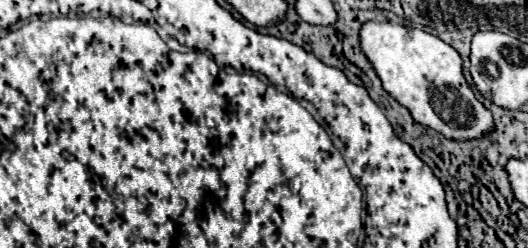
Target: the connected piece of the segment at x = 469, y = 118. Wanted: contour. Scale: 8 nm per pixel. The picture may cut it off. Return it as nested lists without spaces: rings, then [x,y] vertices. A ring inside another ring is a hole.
[[[370,20],[362,26],[360,38],[362,38],[362,52],[372,62],[378,78],[382,80],[384,90],[390,96],[394,96],[402,106],[406,106],[418,124],[428,126],[450,140],[464,140],[464,142],[484,138],[486,134],[494,132],[492,112],[476,100],[472,88],[468,86],[468,82],[462,74],[462,58],[452,46],[448,46],[440,38],[426,34],[422,30],[406,28],[406,26],[398,26],[398,24],[390,24],[390,22],[374,22],[374,20]]]

